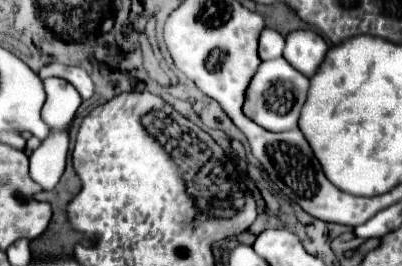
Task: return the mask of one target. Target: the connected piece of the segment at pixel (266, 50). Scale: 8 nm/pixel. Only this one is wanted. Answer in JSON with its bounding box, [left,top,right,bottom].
[259,28,285,60]

